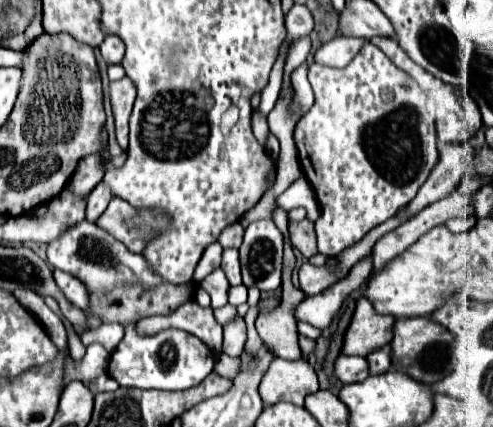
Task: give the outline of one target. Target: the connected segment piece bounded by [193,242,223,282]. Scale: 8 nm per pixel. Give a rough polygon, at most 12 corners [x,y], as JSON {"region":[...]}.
{"region":[[217,242],[207,246],[199,260],[195,282],[219,268],[223,248]]}

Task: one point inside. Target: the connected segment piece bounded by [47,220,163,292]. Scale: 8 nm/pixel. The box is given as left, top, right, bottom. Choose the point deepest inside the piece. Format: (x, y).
(85, 250)

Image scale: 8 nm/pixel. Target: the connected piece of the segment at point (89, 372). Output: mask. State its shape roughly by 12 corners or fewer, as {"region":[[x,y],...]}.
{"region":[[87,347],[83,362],[67,354],[64,381],[93,378],[107,370],[109,352]]}

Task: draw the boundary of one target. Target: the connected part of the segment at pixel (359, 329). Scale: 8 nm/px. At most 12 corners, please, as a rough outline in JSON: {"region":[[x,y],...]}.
{"region":[[359,298],[341,354],[367,356],[393,338],[393,316]]}

